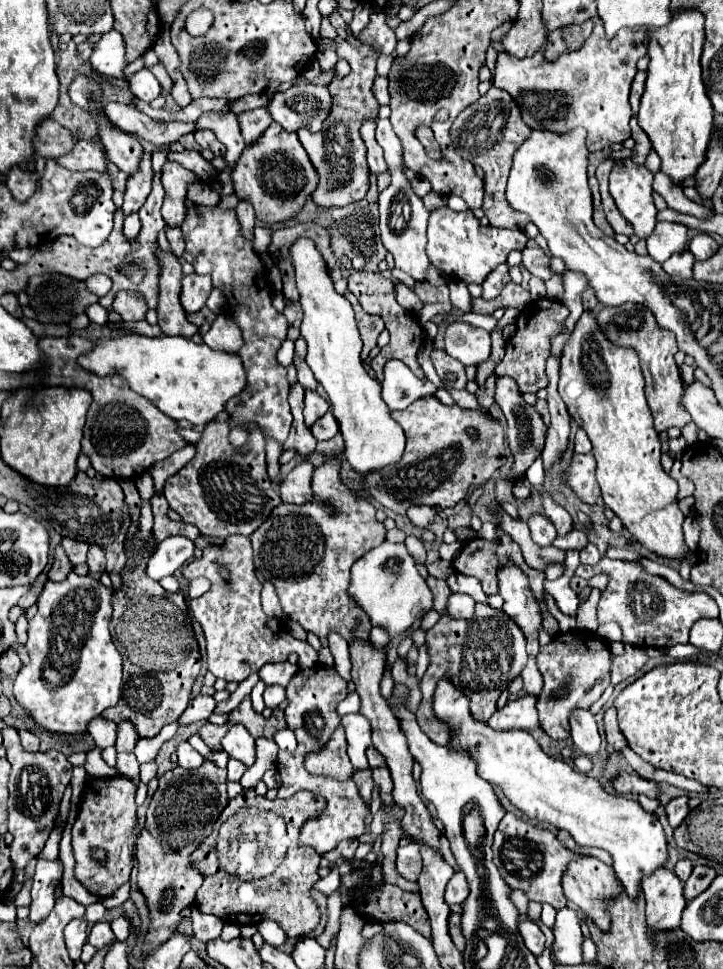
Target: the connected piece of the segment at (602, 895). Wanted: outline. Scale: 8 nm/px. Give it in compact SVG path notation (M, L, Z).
M582 856L578 860L572 860L566 866L566 872L562 876L562 888L564 888L566 898L574 902L582 912L586 912L602 930L610 928L610 916L606 914L606 904L610 902L610 898L616 898L622 890L622 884L612 872L612 866L600 862L594 856Z

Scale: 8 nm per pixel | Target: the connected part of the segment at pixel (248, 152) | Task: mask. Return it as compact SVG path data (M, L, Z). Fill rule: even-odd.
M272 122L272 126L262 134L262 138L258 138L254 146L246 146L232 172L234 192L250 200L256 218L262 222L280 222L294 218L312 194L318 182L316 178L316 170L306 158L306 150L298 142L296 132L286 132L276 122Z

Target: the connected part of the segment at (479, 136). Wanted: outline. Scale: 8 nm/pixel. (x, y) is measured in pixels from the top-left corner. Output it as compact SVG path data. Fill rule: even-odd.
M490 88L488 94L480 96L470 108L466 108L462 114L452 124L452 142L456 144L458 152L462 158L470 160L474 166L480 166L484 170L484 204L482 210L486 218L490 220L490 226L494 228L516 228L524 230L530 218L526 214L516 212L504 196L508 172L512 166L512 156L520 148L520 144L530 136L530 128L524 124L520 110L512 96L506 90L500 88ZM480 112L480 116L478 116ZM476 114L476 116L474 116ZM506 116L506 120L504 120Z

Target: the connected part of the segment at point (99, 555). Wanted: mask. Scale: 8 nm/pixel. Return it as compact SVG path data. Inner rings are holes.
M96 544L90 546L88 550L88 560L86 560L86 566L88 566L88 574L98 574L98 572L104 572L104 564L106 564L106 558L104 558L104 550Z

